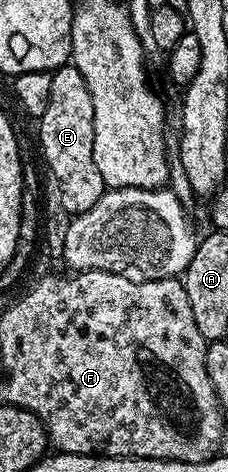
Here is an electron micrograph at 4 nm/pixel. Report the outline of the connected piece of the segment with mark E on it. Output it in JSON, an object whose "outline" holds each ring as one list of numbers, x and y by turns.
{"outline":[[63,65,52,73,50,104,38,118,38,125,40,149,56,180,61,207,68,215,90,211,106,192,106,186,102,175,98,175,98,167,94,167,94,103,90,99,90,87,86,87,86,79,82,79,82,71,76,65]]}

